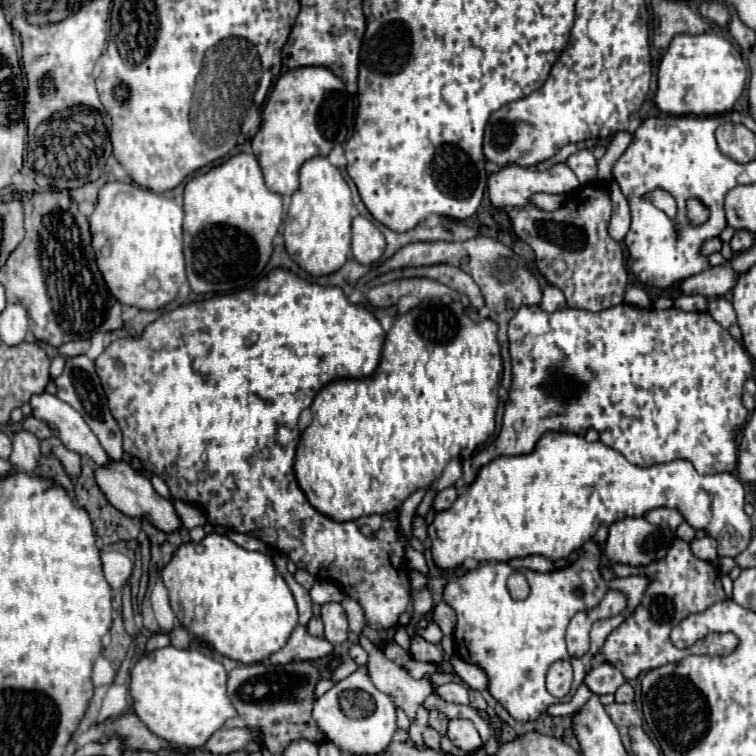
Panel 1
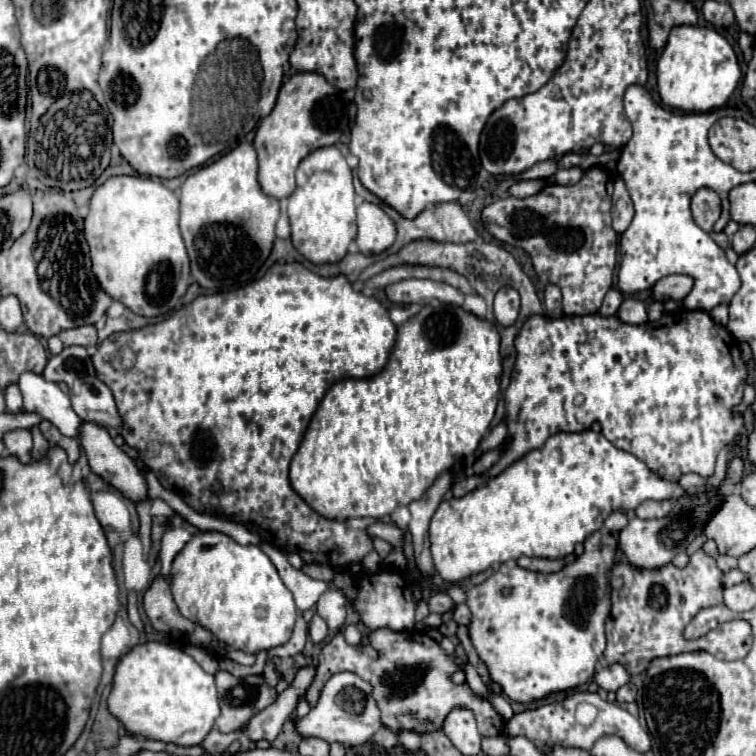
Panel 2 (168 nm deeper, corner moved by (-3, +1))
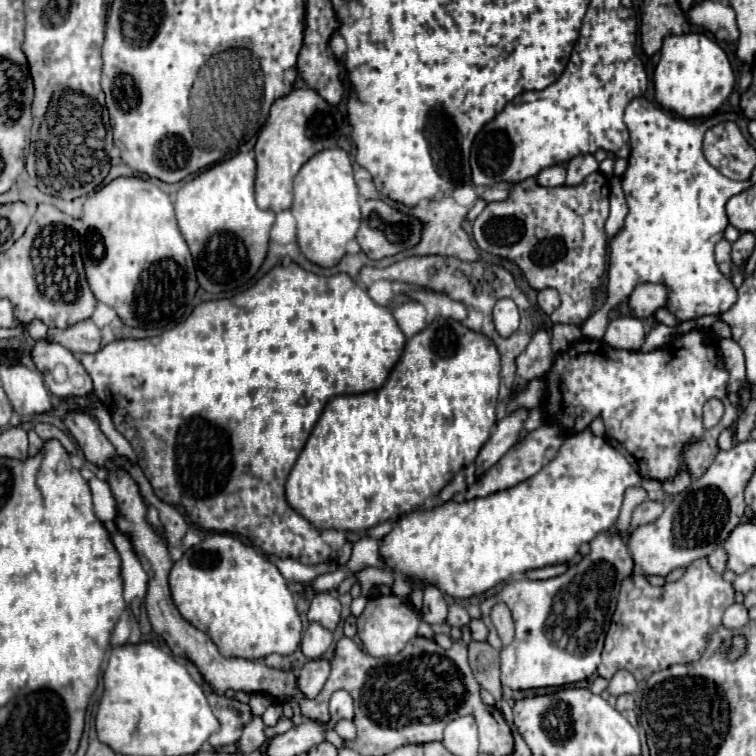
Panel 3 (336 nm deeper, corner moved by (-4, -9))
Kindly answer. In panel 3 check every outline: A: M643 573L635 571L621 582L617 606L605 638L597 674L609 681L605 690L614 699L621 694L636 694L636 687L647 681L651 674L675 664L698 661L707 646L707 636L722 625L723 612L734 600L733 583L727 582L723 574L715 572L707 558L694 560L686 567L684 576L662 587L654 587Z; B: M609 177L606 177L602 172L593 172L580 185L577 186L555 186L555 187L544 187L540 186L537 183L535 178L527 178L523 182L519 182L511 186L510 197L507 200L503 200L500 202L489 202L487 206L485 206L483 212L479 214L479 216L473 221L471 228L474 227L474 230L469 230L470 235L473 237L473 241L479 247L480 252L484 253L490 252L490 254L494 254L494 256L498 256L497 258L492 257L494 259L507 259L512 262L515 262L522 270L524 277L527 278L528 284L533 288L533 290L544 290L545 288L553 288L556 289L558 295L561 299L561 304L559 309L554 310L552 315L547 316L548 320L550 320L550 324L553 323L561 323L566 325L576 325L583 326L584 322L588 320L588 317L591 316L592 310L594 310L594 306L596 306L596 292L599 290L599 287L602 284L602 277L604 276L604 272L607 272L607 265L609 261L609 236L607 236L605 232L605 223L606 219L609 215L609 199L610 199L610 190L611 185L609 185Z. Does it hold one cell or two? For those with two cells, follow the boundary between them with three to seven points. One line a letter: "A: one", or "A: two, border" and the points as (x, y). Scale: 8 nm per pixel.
A: two, border (609, 681), (619, 669), (626, 669), (639, 684)
B: one

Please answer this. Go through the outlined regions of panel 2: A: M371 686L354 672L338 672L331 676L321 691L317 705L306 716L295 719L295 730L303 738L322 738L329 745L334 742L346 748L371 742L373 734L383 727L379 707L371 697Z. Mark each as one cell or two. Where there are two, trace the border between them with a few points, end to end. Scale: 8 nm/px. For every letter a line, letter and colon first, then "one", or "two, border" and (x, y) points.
A: one

